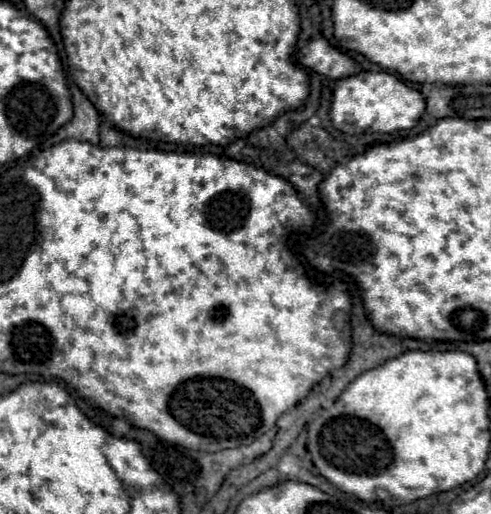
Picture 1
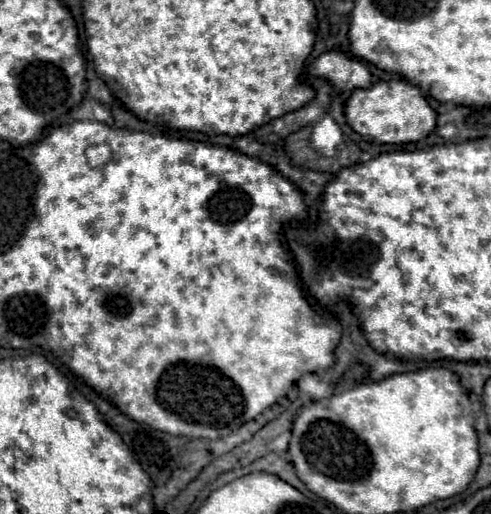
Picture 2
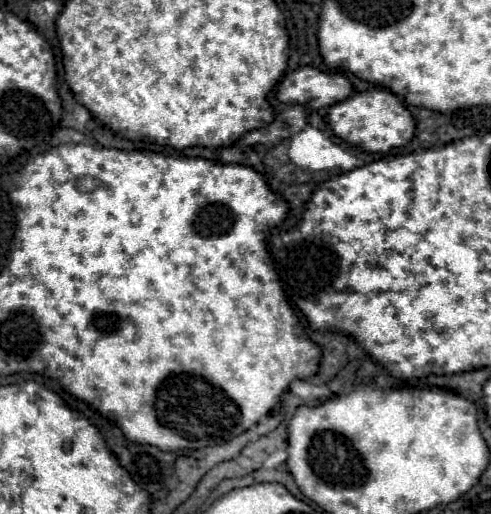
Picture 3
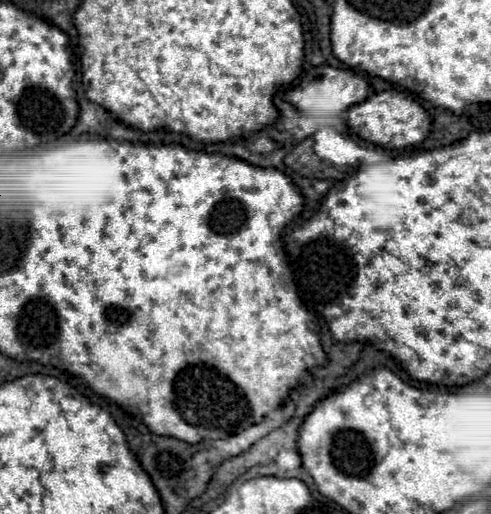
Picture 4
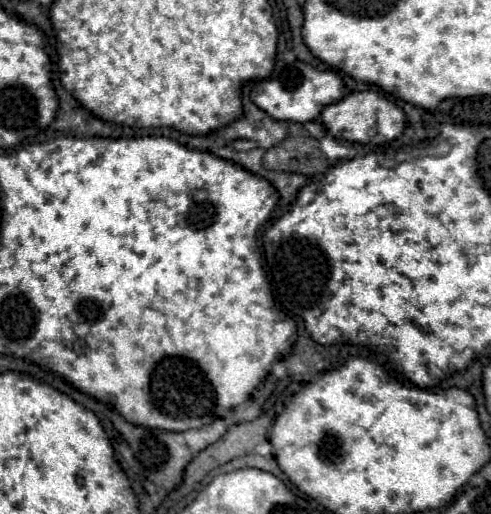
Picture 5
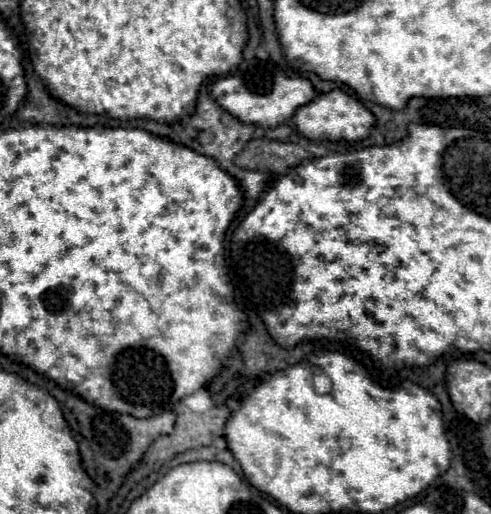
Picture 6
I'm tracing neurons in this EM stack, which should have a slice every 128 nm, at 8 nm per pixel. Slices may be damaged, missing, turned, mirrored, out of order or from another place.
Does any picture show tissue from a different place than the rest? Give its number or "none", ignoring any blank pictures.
none

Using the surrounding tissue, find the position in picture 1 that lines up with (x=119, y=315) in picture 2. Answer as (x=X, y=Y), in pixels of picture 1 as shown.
(x=121, y=327)

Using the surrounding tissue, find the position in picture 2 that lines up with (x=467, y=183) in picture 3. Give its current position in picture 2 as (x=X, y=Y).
(x=479, y=177)

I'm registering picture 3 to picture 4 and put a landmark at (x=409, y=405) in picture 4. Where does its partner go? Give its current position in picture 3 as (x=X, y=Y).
(x=389, y=404)

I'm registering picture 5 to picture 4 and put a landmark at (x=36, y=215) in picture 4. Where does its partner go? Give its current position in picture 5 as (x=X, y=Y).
(x=16, y=216)

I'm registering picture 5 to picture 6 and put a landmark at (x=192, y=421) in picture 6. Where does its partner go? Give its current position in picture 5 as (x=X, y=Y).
(x=228, y=424)

